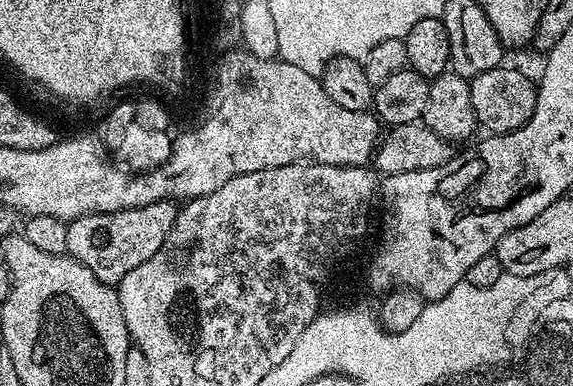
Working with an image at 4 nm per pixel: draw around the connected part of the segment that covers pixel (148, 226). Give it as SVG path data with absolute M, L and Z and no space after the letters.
M173 201L153 202L140 208L117 210L107 214L86 214L66 227L66 254L84 264L102 282L117 284L132 268L156 256L160 244L172 232L179 207Z

